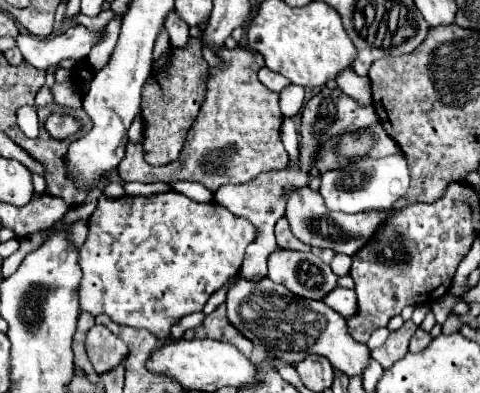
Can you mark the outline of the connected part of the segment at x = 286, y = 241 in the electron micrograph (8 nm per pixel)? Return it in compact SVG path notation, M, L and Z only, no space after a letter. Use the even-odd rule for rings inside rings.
M281 218L275 224L275 236L277 236L277 246L283 250L297 250L297 252L309 252L311 248L307 244L301 244L299 240L293 238L293 234L289 232L291 228L287 228L287 220Z

